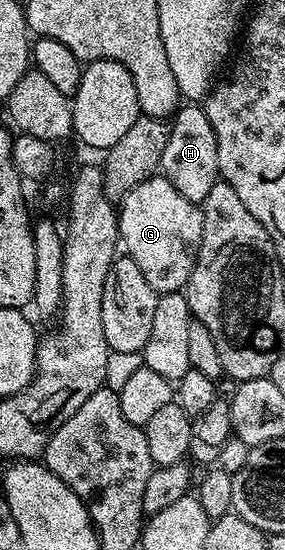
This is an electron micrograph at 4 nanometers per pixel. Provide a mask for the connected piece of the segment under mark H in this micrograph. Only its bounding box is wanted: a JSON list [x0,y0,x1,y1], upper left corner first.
[160,104,219,204]

